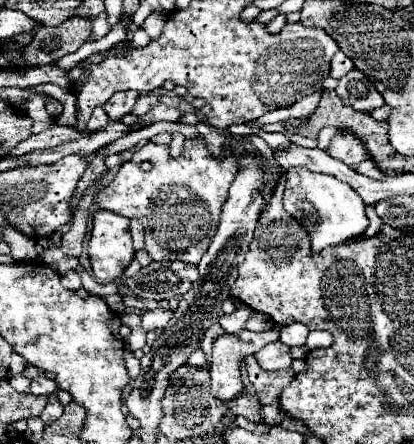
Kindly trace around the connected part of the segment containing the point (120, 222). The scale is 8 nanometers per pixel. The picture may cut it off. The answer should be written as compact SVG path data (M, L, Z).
M97 210L93 214L93 230L89 240L91 270L99 282L113 282L135 258L135 248L129 232L129 218Z

